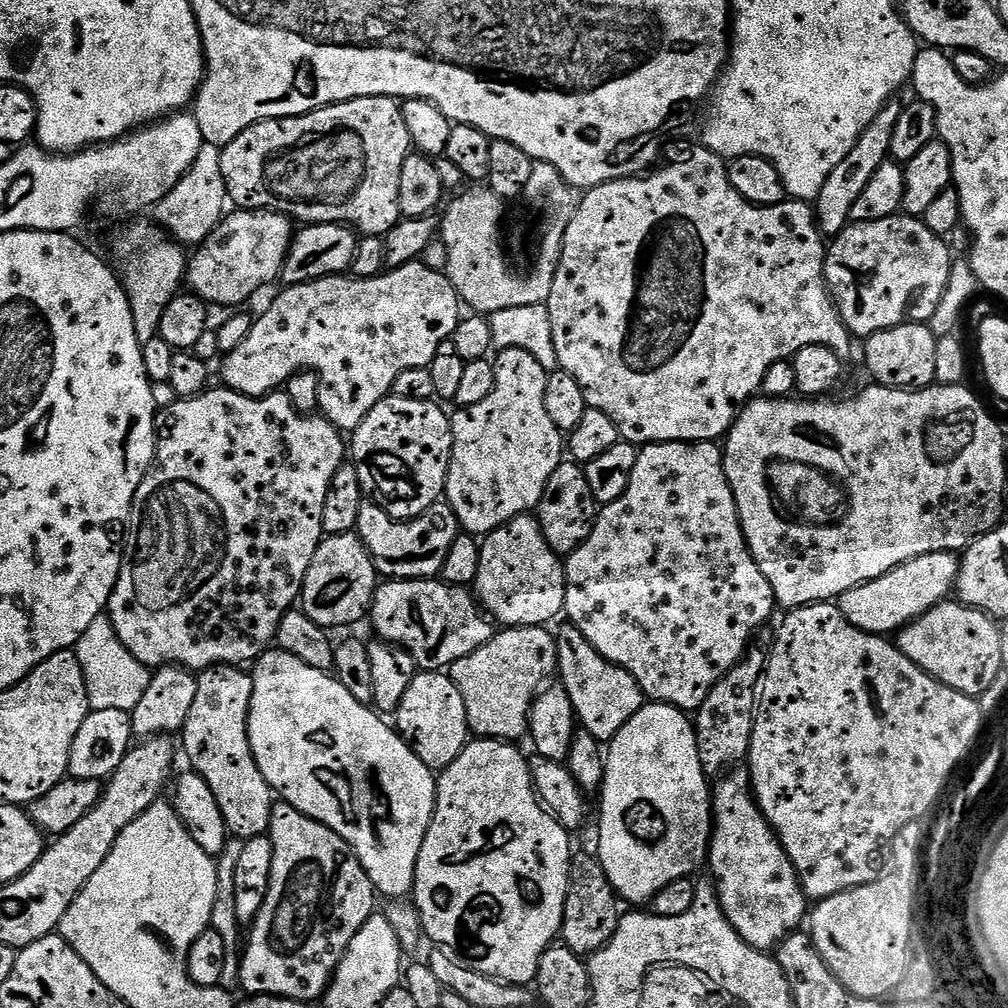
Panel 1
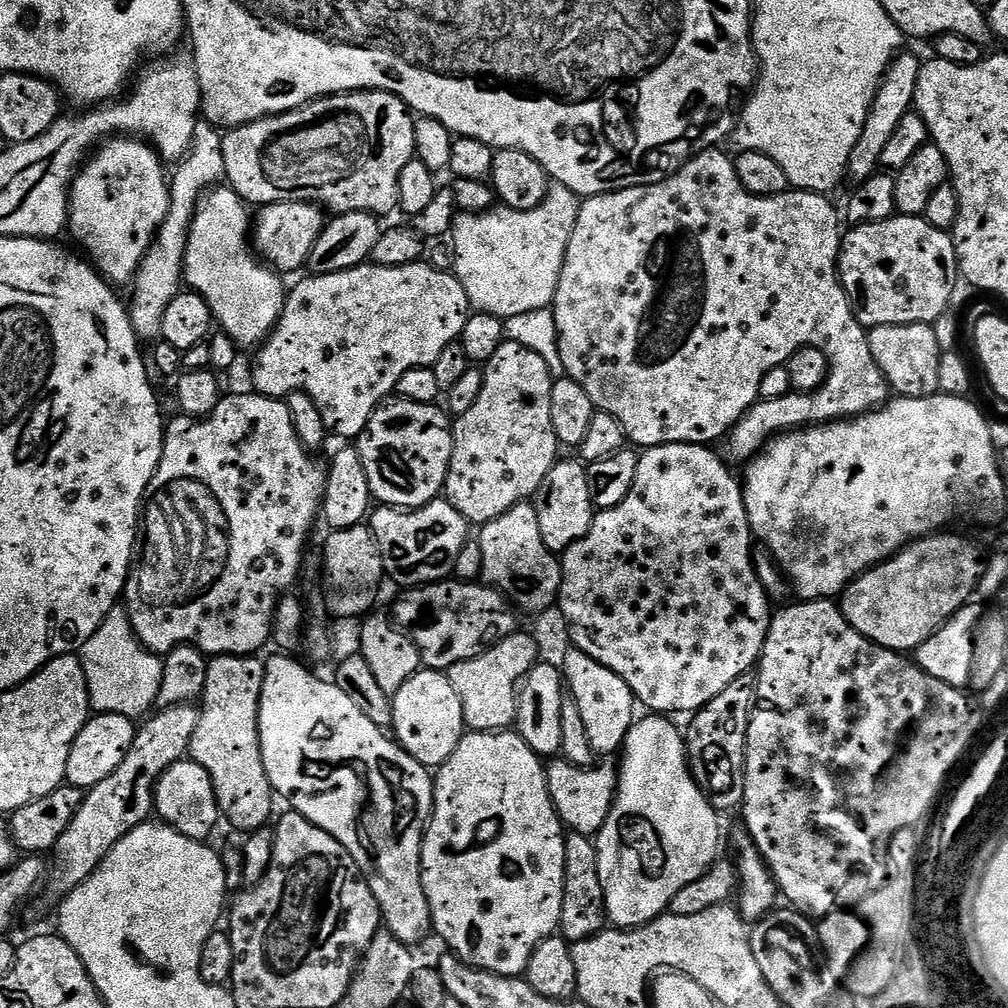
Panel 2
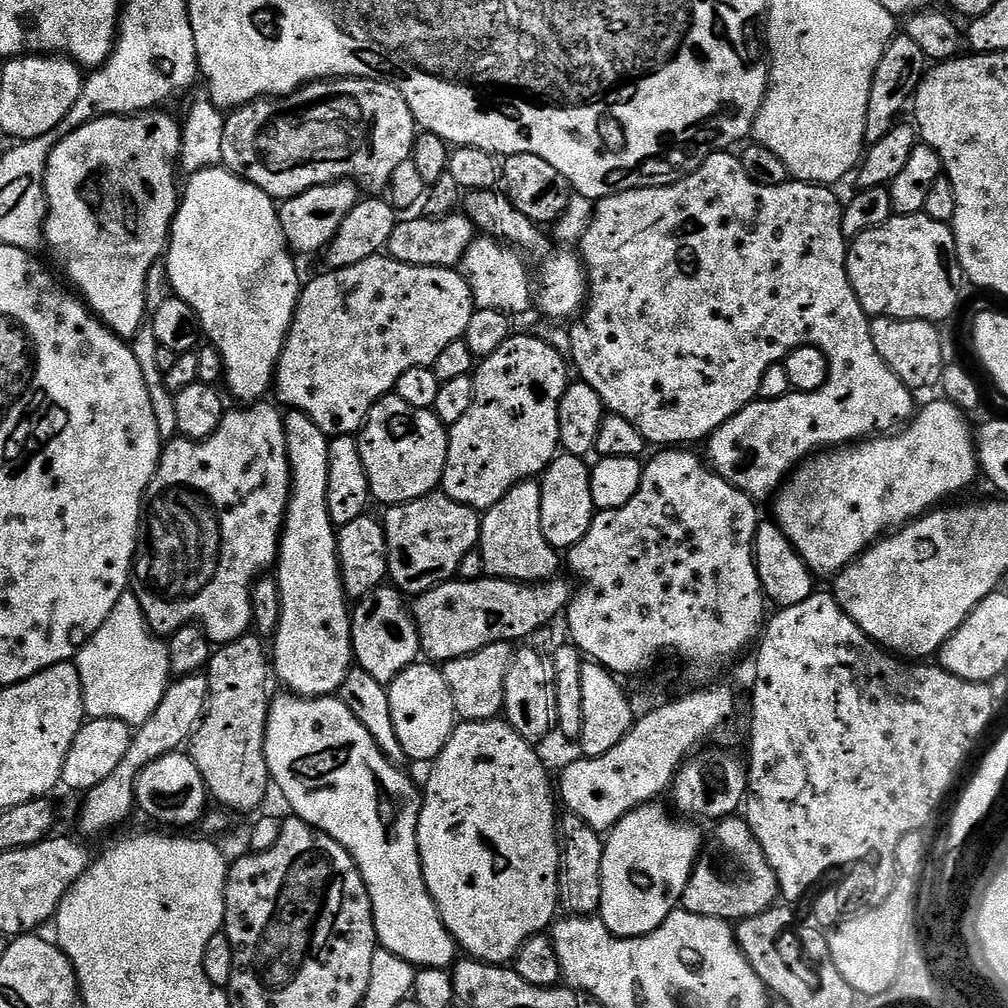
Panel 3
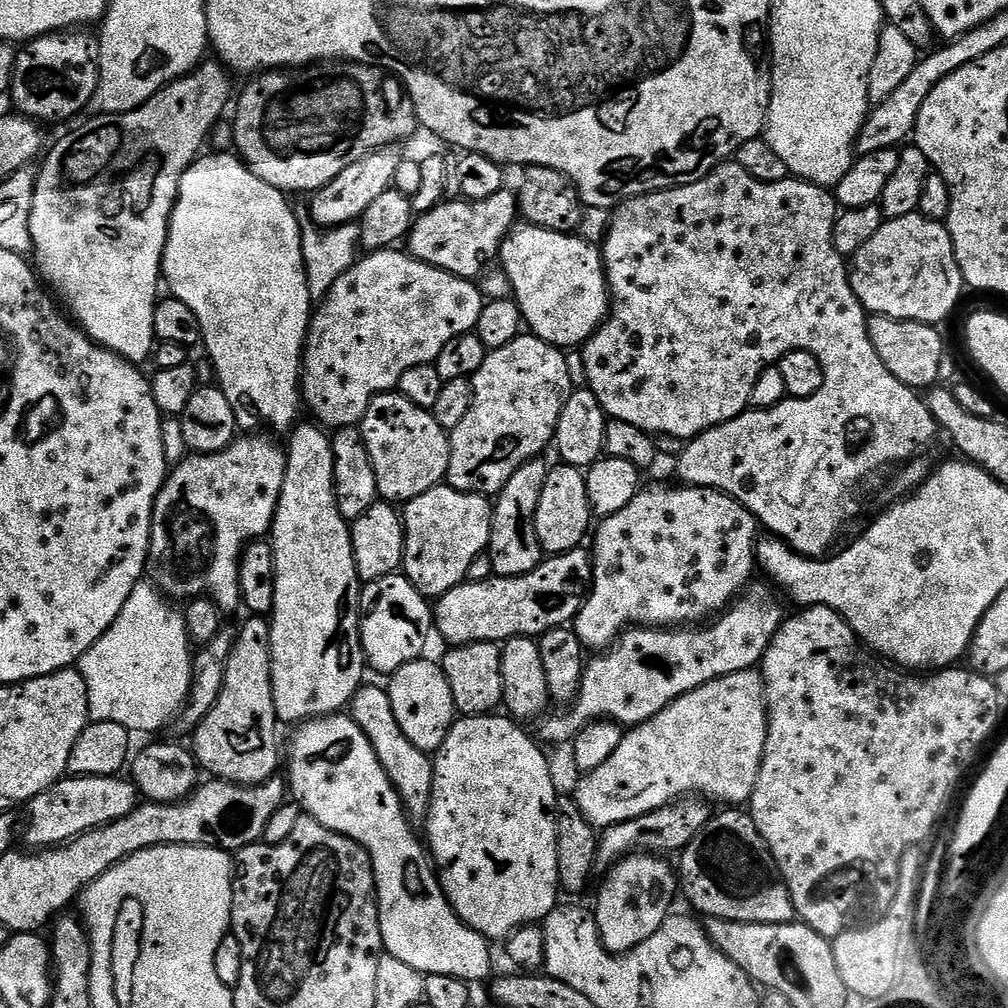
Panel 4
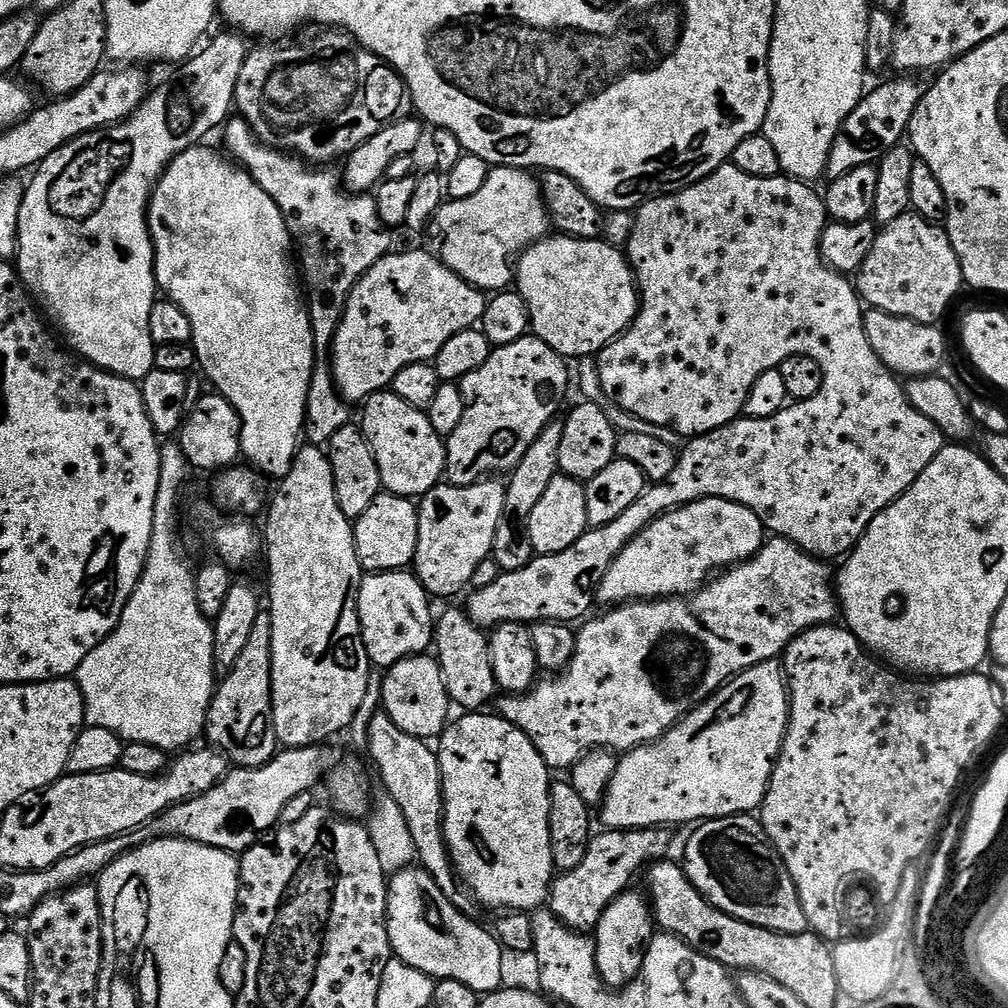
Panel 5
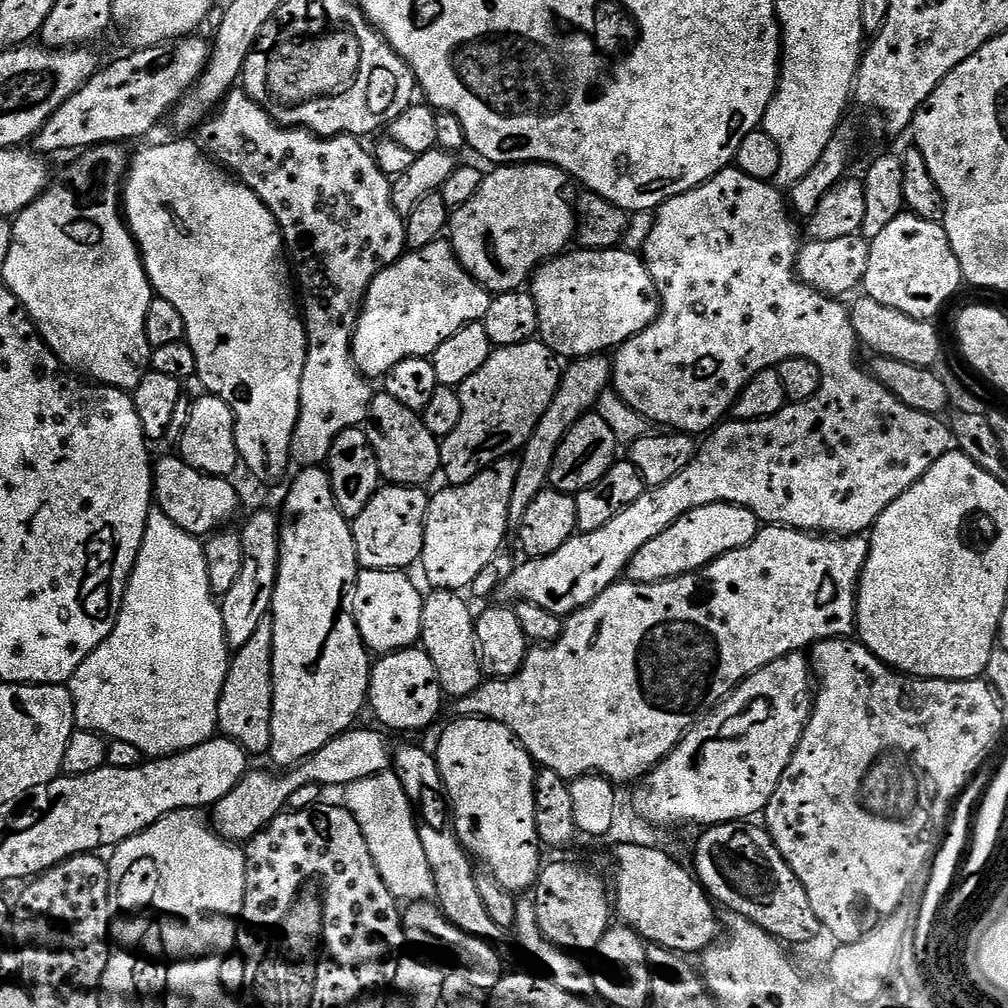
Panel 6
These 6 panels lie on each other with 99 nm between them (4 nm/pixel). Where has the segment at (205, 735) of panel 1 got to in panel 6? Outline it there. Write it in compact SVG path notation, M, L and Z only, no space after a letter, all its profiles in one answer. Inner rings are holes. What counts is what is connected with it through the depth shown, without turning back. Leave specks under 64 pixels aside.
M271 619L265 620L254 630L246 646L235 649L231 657L222 698L218 706L218 728L229 740L238 742L249 754L267 753L272 747L270 722L272 721L272 655L274 630Z

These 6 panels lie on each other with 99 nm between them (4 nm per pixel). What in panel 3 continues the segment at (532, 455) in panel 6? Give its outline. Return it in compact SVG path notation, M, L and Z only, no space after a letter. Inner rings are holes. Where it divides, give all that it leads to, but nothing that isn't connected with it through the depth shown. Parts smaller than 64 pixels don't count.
M539 479L515 484L501 500L483 513L480 542L484 571L498 580L515 580L521 584L542 584L557 575L562 560L557 549L551 548L542 534L542 490Z

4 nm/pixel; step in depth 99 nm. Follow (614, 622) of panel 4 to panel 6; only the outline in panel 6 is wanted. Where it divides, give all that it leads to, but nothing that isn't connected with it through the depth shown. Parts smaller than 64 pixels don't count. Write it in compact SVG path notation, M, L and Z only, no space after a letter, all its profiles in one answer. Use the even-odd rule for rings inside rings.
M711 504L698 506L690 514L682 514L674 526L666 526L654 542L646 542L628 564L627 579L636 584L653 584L670 578L685 576L705 568L730 550L746 546L756 537L762 527L761 521L749 508L737 504Z

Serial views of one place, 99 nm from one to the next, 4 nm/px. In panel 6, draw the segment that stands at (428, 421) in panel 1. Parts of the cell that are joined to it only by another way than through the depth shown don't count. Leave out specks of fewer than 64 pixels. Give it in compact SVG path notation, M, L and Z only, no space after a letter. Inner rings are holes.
M380 390L373 395L366 421L366 431L370 438L370 446L378 458L380 475L388 484L424 486L427 485L427 480L432 480L435 476L438 476L440 472L441 441L434 434L430 434L430 430L426 430L426 422L421 413L410 410L410 406L402 406L402 402L390 398L388 392Z

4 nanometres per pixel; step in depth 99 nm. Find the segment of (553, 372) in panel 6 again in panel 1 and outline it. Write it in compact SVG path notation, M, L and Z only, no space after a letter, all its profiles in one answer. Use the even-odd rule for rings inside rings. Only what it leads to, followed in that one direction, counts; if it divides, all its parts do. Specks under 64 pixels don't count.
M506 349L497 351L494 356L494 390L490 390L490 394L486 394L486 398L482 398L482 402L474 402L474 406L466 406L465 408L457 407L456 413L451 413L452 422L452 457L450 458L450 466L448 467L448 482L446 485L446 503L454 510L456 521L460 523L461 529L465 533L471 534L477 538L483 538L488 533L498 530L506 522L510 522L515 516L523 516L531 513L533 510L539 509L540 499L546 490L546 482L550 482L550 474L554 474L554 470L558 470L558 466L566 456L566 440L558 430L558 426L554 426L554 422L550 422L550 414L546 414L546 378L549 372L542 368L538 358L530 354L526 349Z

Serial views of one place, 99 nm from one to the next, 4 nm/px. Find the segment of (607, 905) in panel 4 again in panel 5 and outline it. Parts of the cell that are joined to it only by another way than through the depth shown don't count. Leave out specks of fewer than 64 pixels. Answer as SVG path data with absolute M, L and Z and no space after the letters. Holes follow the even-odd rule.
M643 891L623 892L602 914L594 929L596 965L605 984L613 990L623 990L642 970L648 944L654 935L652 905Z

